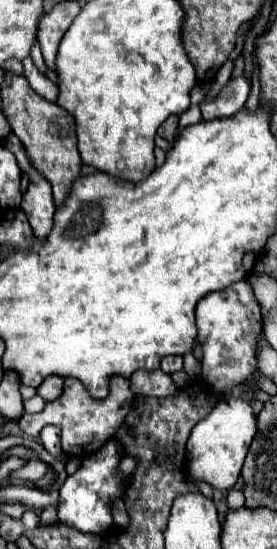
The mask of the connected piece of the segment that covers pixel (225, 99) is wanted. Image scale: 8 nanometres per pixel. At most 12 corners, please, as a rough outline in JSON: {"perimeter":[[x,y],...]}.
{"perimeter":[[231,79],[201,107],[203,119],[233,117],[249,97],[247,79]]}

